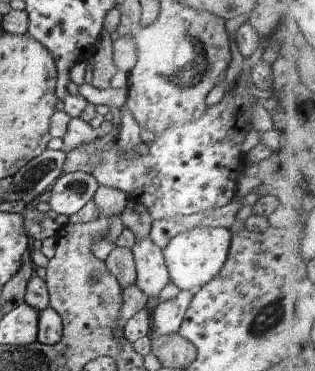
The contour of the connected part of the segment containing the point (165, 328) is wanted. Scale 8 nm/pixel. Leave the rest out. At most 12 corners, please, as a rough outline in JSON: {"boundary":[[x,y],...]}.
{"boundary":[[180,291],[151,314],[154,334],[178,333],[193,292]]}

